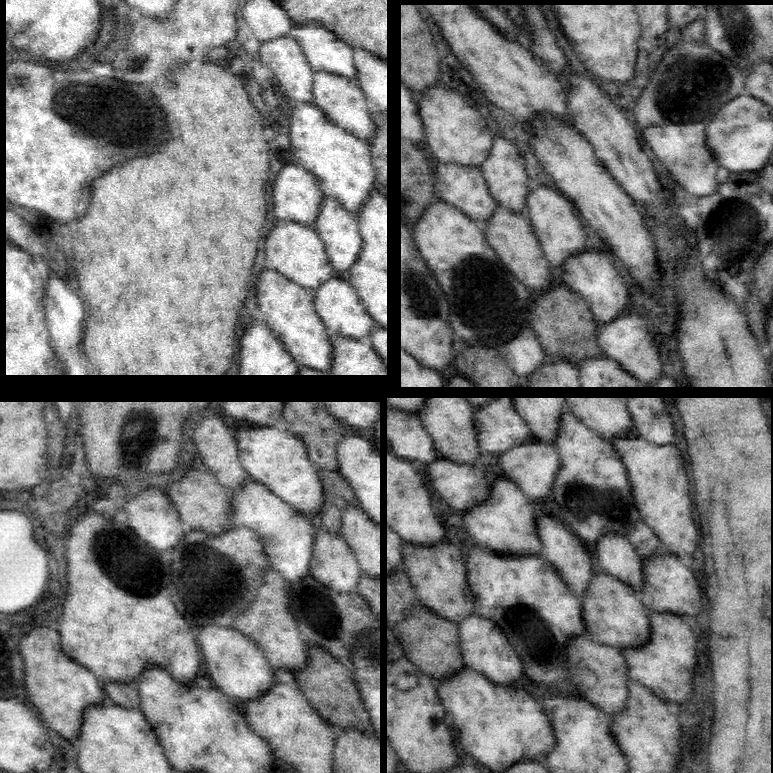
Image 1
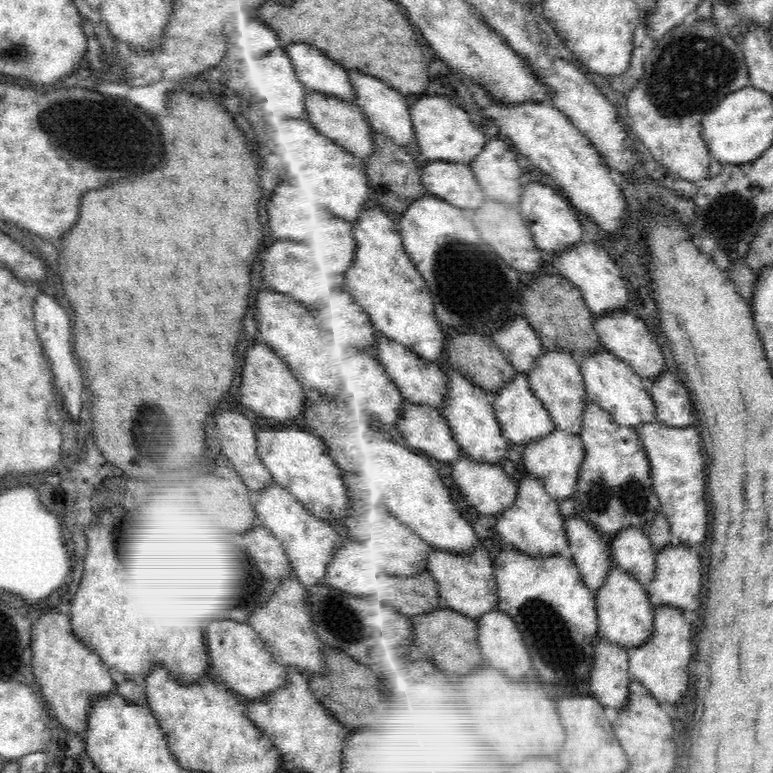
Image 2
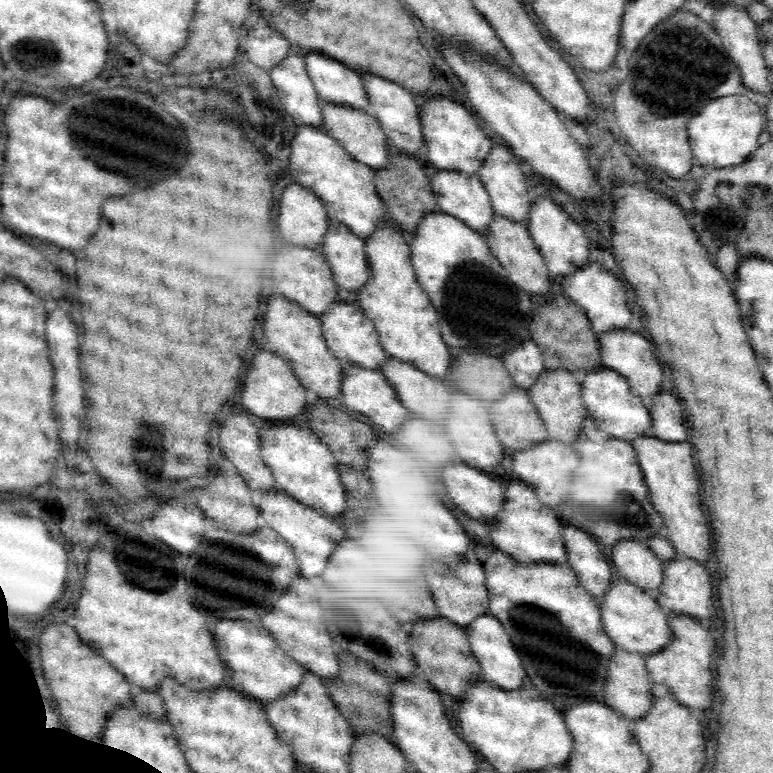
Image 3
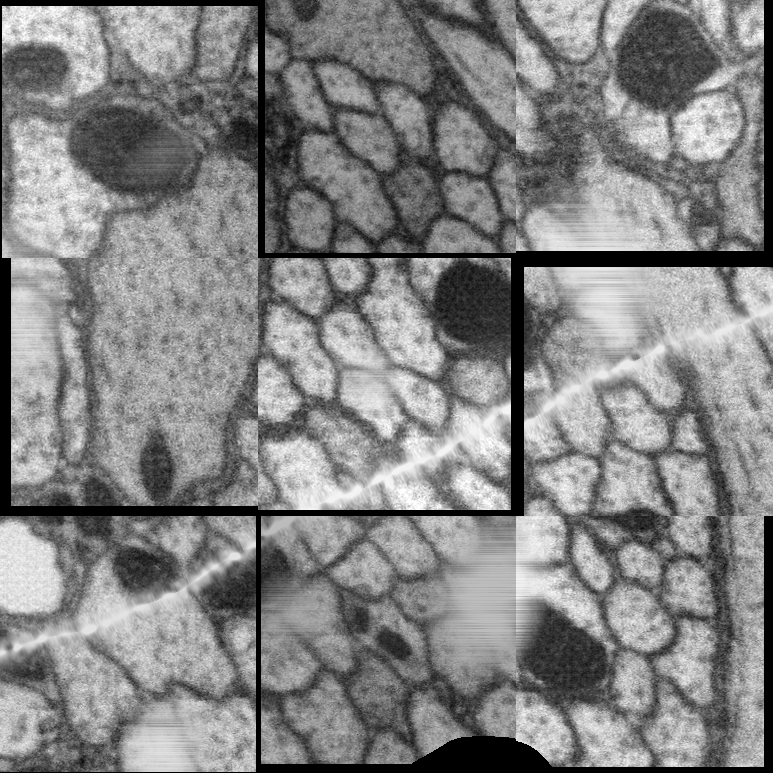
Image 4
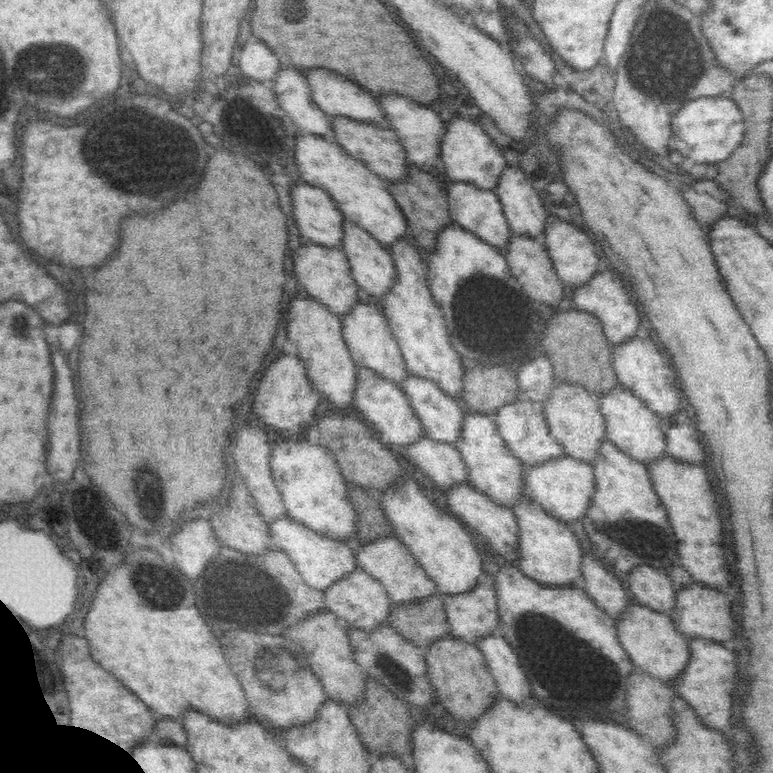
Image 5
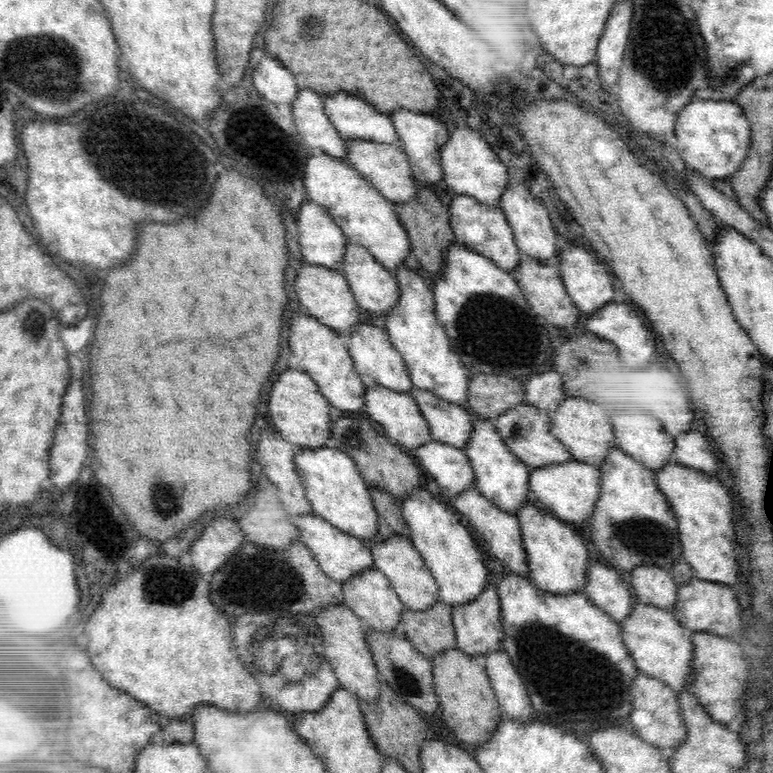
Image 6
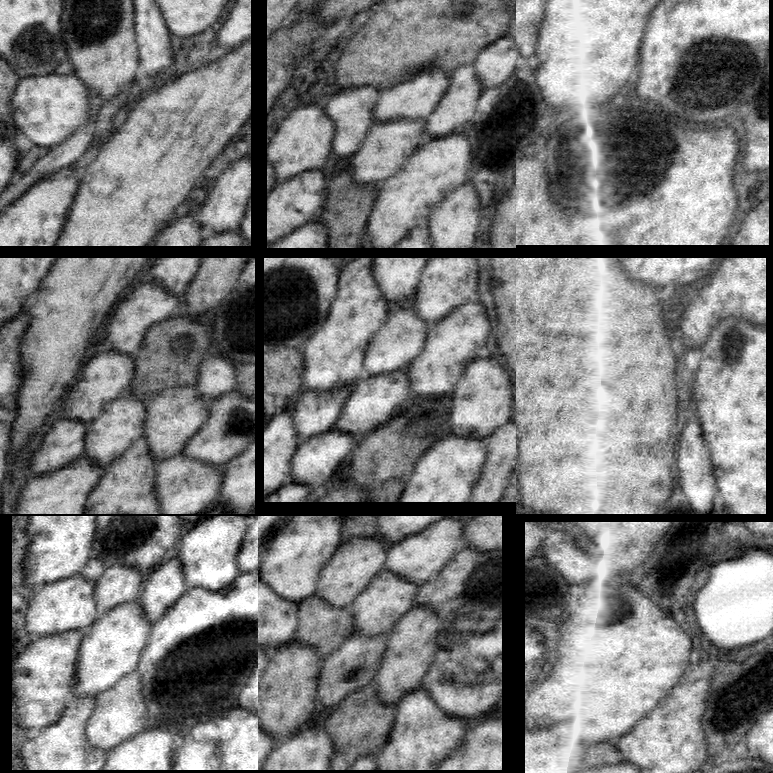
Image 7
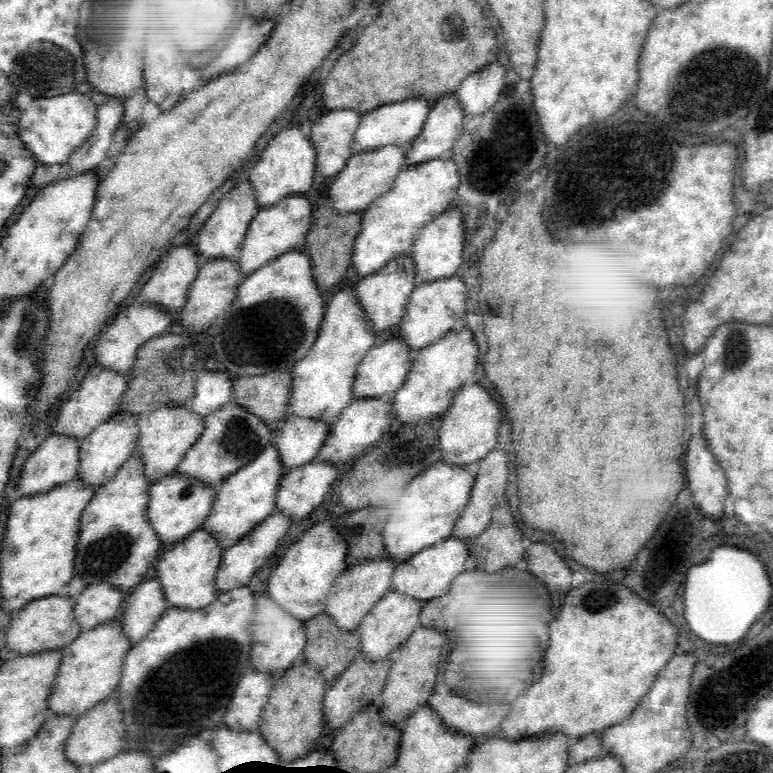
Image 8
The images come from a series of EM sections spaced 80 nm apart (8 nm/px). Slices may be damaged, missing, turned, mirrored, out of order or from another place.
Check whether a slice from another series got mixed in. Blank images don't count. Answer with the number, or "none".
none

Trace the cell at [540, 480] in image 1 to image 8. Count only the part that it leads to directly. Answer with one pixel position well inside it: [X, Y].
[179, 504]

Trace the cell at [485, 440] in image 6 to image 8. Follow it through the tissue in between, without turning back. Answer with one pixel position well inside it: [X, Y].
[249, 495]

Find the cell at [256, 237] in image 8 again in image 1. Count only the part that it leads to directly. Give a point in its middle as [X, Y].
[461, 185]

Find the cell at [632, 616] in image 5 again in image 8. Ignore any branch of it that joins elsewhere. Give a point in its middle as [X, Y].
[91, 669]

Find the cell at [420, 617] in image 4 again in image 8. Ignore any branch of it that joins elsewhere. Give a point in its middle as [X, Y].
[330, 647]

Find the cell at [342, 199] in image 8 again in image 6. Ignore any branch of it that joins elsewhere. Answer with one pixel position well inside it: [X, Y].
[382, 165]

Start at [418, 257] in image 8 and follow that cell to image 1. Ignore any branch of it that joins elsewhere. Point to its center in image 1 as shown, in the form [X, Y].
[297, 196]

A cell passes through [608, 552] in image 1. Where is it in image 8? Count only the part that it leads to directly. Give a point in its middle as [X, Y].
[97, 605]

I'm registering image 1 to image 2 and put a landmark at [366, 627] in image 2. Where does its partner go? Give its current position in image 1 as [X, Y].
[351, 633]

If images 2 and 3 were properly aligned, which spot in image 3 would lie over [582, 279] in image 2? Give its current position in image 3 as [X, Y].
[581, 291]

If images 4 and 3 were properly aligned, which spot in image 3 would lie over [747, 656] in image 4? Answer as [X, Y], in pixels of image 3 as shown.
[752, 665]

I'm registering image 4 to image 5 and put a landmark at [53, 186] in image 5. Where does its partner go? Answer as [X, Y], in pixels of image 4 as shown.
[49, 189]

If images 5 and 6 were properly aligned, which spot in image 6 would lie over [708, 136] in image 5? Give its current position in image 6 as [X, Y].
[716, 146]

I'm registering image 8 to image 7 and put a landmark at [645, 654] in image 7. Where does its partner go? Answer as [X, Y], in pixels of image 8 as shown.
[636, 640]

